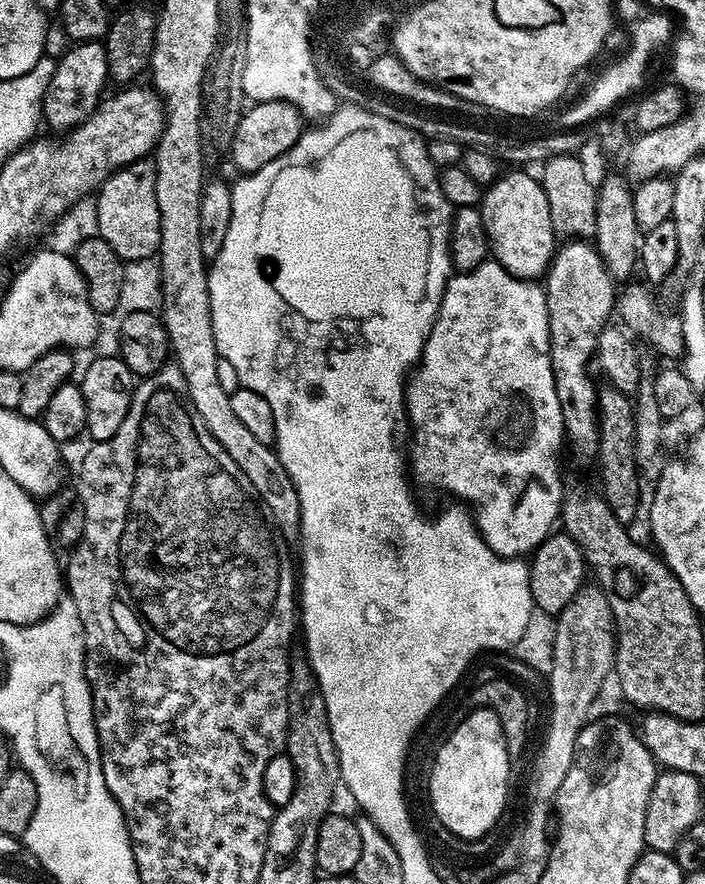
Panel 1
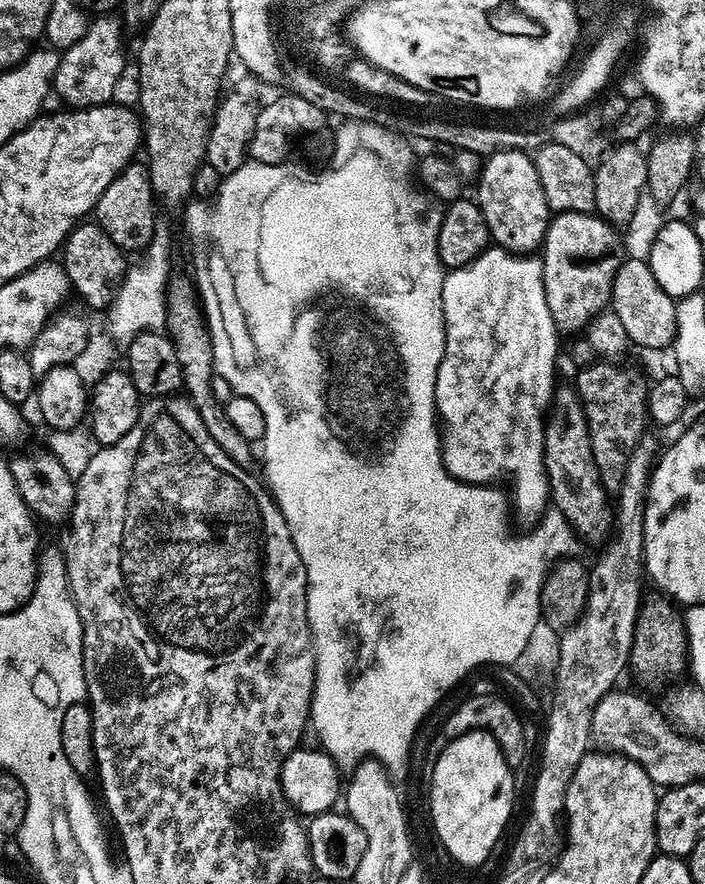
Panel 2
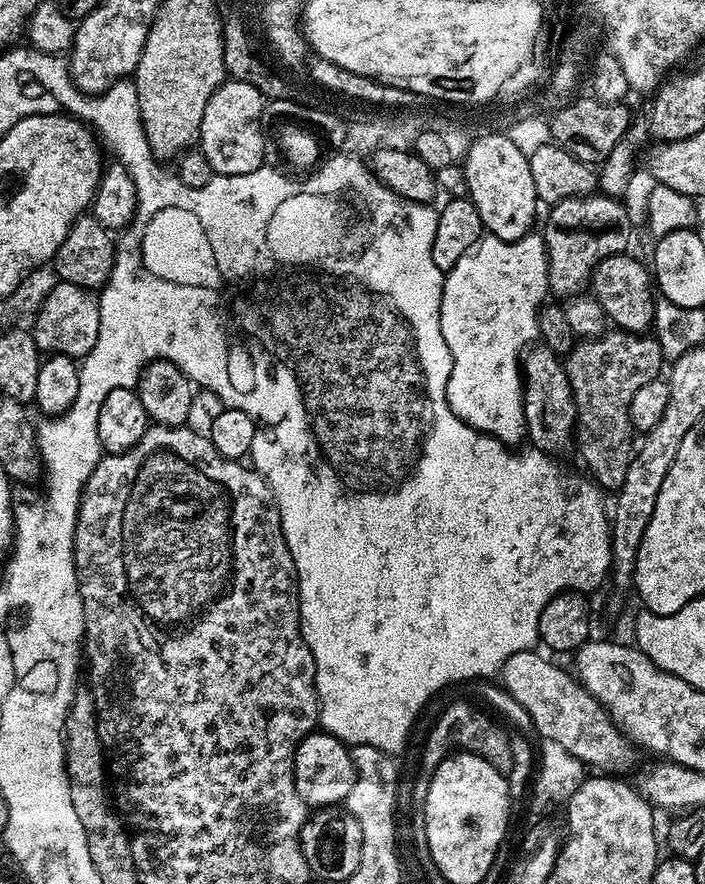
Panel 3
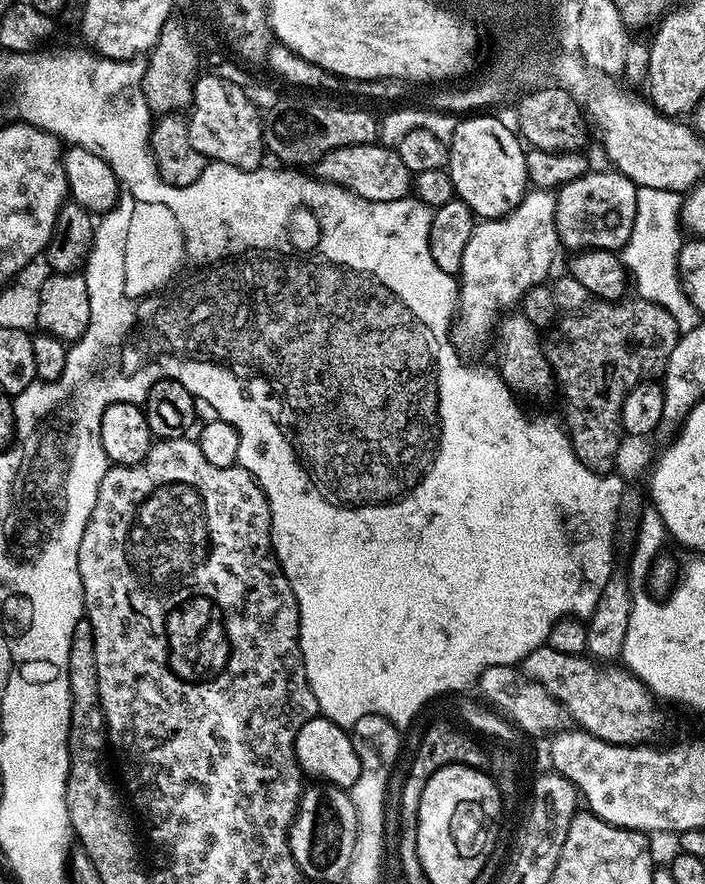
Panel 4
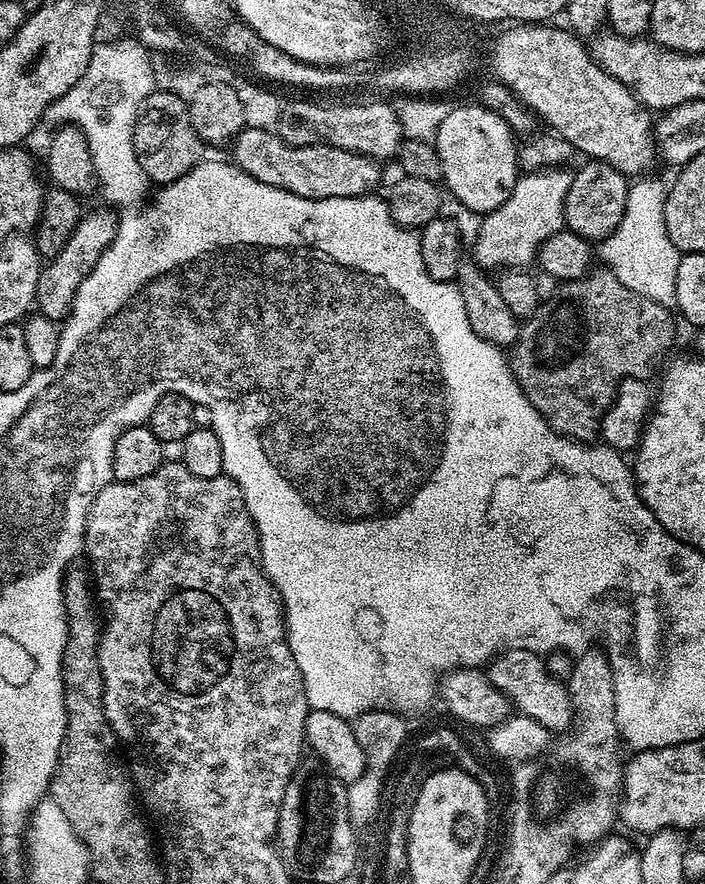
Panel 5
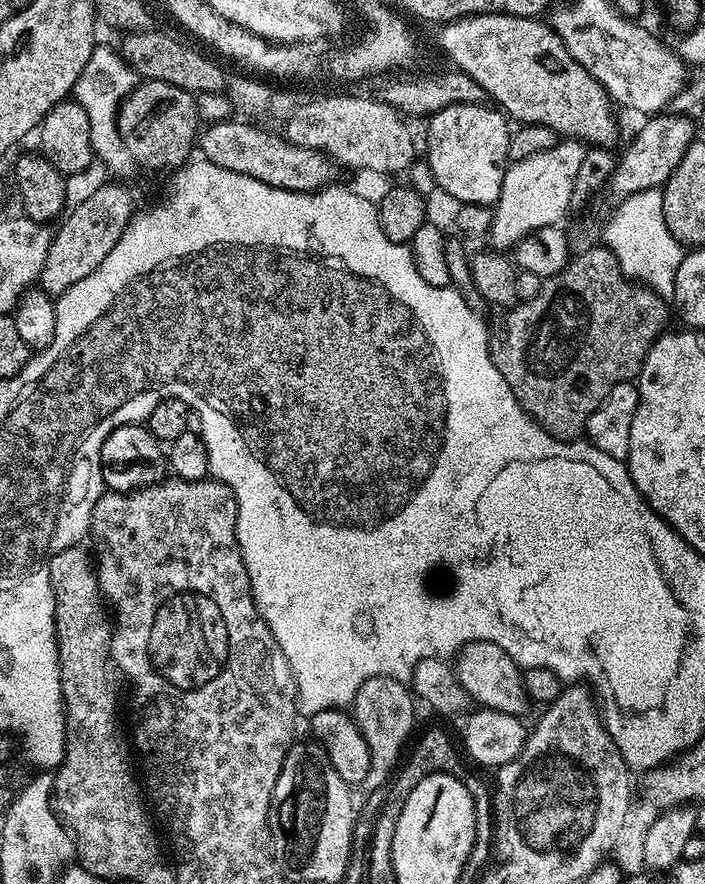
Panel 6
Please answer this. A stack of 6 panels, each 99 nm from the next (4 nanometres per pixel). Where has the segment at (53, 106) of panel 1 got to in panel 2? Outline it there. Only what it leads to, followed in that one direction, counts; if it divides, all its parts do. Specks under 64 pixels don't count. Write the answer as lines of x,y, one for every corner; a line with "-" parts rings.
100,14
89,23
85,36
74,46
63,49
60,63
55,65
56,92
69,109
92,108
113,99
116,83
124,72
124,35
126,29
115,15

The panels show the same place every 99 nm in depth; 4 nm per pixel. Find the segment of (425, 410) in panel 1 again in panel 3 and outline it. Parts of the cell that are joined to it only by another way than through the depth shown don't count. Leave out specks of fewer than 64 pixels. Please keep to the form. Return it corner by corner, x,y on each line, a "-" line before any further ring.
485,234
481,236
480,241
474,246
470,246
470,250
466,250
466,254
462,254
462,258
458,258
458,266
454,266
448,271
444,277
444,289
442,290
442,302
440,303
440,325
442,326
442,338
446,338
446,346
450,350
452,355
452,370
450,372
450,378
448,379
448,385
446,386
446,398
448,399
448,405
452,408
452,412
459,420
467,422
471,428
476,429
477,432
485,432
487,436
492,436
496,440
501,440
503,444
509,446
519,445
519,440
522,441
526,436
526,429
524,426
524,381
522,379
522,353
529,346
537,343
540,334
540,309
544,307
546,301
549,299
550,289
548,285
548,252
547,246
544,244
543,235
529,234
523,236
521,240
499,240
496,236
491,234

